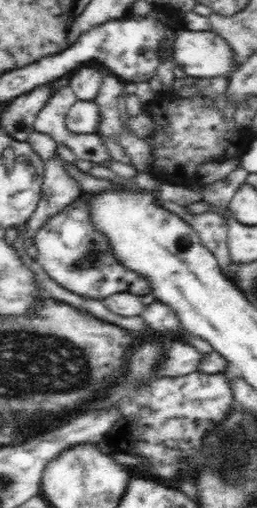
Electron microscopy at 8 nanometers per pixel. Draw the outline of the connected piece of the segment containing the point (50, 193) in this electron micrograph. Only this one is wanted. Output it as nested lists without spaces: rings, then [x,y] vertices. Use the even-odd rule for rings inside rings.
[[[61,158],[48,159],[43,162],[43,179],[41,195],[36,209],[30,215],[24,229],[26,239],[33,243],[35,231],[64,206],[70,205],[79,193],[82,193],[80,184],[67,172]]]

